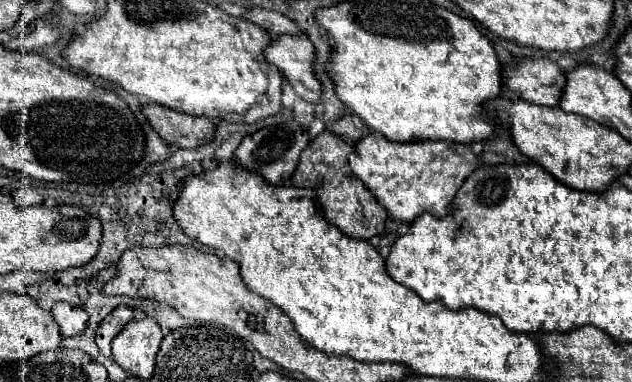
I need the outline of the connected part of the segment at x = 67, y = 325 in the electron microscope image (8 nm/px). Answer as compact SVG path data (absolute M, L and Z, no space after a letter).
M60 301L52 307L52 315L54 315L54 321L60 325L60 333L64 337L74 337L74 335L82 333L82 329L86 329L88 315L86 315L86 311L82 311L76 305Z

